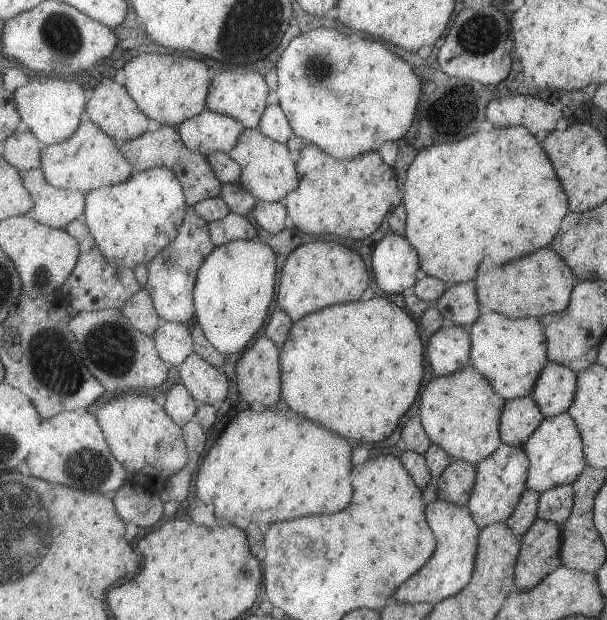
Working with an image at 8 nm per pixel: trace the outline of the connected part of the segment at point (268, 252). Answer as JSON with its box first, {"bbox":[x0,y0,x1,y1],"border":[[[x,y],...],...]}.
{"bbox":[195,239,277,355],"border":[[[239,239],[229,244],[216,247],[216,250],[205,259],[200,268],[195,291],[197,324],[203,327],[207,338],[225,355],[237,354],[246,350],[247,346],[255,340],[257,332],[265,326],[269,308],[275,300],[277,288],[277,254],[275,250],[259,241]]]}

